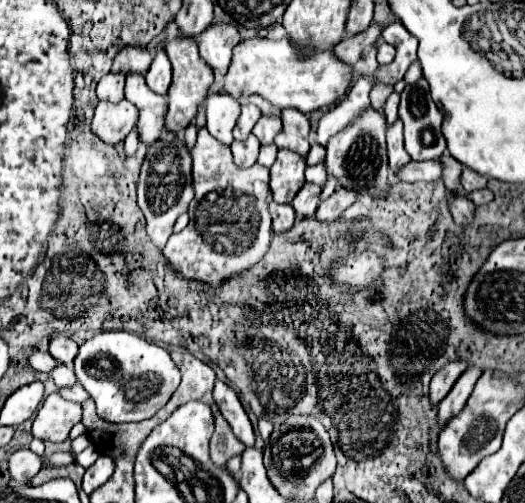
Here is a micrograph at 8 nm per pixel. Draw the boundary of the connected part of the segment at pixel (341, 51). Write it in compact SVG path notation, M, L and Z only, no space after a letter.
M372 22L362 34L356 34L356 36L350 36L350 38L338 42L336 48L334 48L334 54L336 54L342 62L346 62L346 64L356 64L356 62L360 60L362 52L364 52L368 46L372 46L374 40L378 40L380 32L382 32L382 24Z

